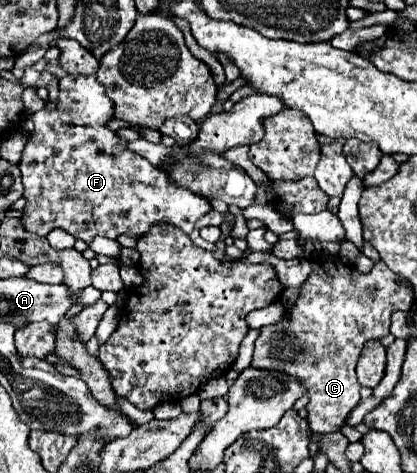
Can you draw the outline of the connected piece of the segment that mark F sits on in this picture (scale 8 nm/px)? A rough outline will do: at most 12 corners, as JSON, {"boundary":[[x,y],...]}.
{"boundary":[[94,76],[60,80],[18,164],[26,230],[186,234],[210,202],[106,122]]}

